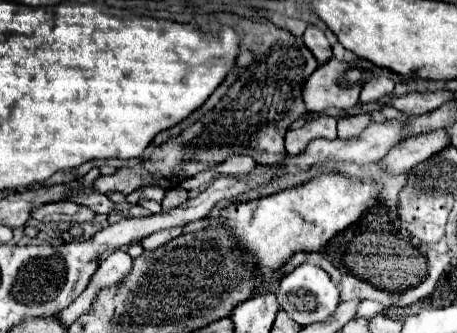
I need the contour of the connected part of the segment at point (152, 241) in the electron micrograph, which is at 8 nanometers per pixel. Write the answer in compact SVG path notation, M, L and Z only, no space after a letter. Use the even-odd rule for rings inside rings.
M179 226L179 228L169 228L169 230L159 230L159 232L155 232L155 234L151 234L151 236L145 238L145 240L147 240L147 248L149 248L149 250L151 250L151 248L159 248L165 240L177 238L181 232L183 232L183 226Z

